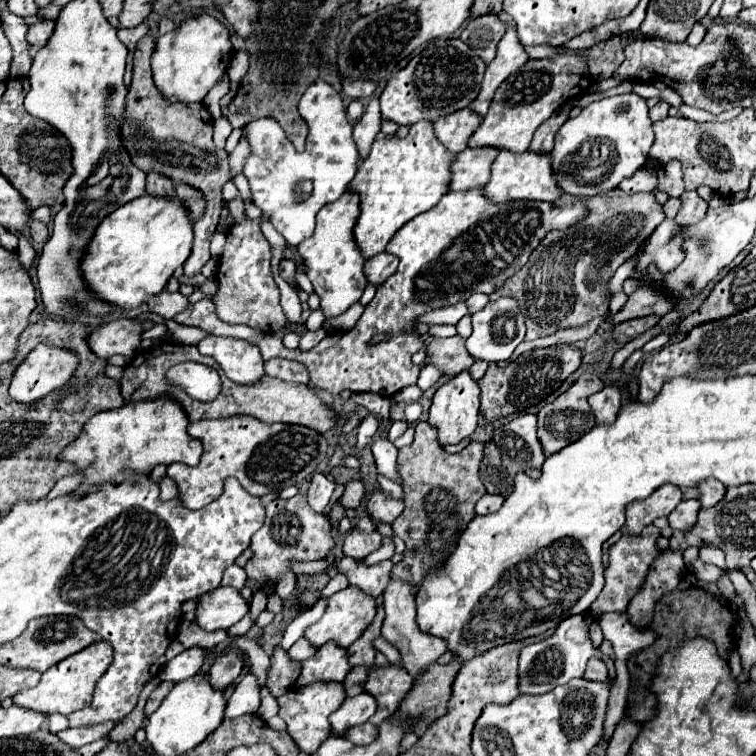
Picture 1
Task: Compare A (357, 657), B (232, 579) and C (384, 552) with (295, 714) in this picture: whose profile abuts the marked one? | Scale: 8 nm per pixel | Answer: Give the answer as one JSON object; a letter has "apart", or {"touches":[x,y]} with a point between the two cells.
{"A":"apart","B":"apart","C":"apart"}

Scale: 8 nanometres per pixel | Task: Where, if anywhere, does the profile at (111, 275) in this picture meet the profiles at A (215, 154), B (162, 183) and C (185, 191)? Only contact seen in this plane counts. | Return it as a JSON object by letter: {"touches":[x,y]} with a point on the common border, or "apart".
{"A":{"touches":[191,245]},"B":{"touches":[159,195]},"C":{"touches":[185,206]}}

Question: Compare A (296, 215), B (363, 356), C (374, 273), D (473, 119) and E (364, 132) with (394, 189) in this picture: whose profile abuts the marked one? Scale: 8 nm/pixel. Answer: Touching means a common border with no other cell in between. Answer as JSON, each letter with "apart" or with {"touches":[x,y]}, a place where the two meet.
{"A":{"touches":[354,176]},"B":{"touches":[416,216]},"C":{"touches":[377,253]},"D":{"touches":[441,141]},"E":{"touches":[369,152]}}

